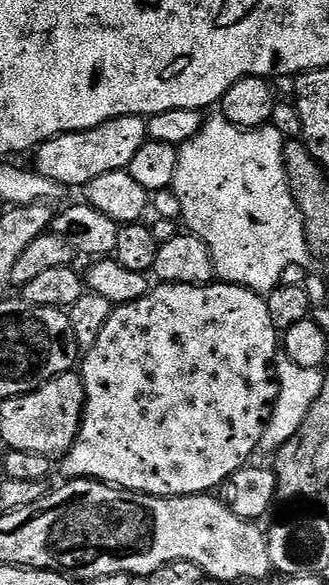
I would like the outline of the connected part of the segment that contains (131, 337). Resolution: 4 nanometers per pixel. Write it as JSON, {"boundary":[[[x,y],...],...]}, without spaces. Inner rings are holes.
{"boundary":[[[211,283],[209,285],[167,285],[151,288],[138,301],[119,305],[113,310],[99,338],[81,358],[80,376],[86,388],[86,408],[82,415],[82,430],[70,452],[61,458],[66,479],[89,479],[128,489],[132,493],[146,493],[149,497],[196,497],[209,494],[243,468],[245,460],[256,449],[264,435],[266,422],[273,415],[277,401],[278,379],[275,377],[274,356],[280,350],[280,332],[272,323],[267,298],[253,293],[243,285]]]}

